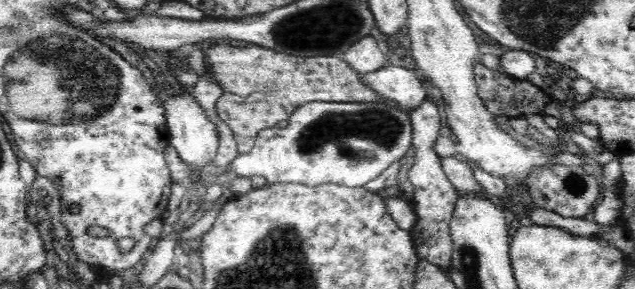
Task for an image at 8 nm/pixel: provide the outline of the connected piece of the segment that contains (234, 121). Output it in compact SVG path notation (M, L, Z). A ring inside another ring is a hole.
M218 44L206 50L205 64L207 71L217 79L216 84L223 91L223 96L217 100L218 117L229 126L235 136L241 153L249 152L255 147L256 137L263 131L275 127L281 120L289 120L291 114L299 106L311 102L345 102L345 103L380 103L384 100L377 92L361 81L360 74L352 70L343 57L337 55L298 57L277 52L264 46L233 47Z

